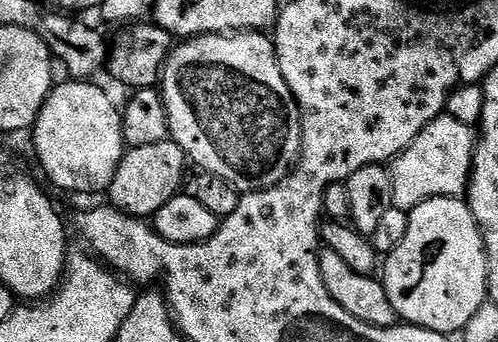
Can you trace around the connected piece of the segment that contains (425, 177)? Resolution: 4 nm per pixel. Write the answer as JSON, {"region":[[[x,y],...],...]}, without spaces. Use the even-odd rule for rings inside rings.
{"region":[[[449,113],[440,114],[410,146],[388,163],[393,206],[406,212],[432,198],[461,198],[469,189],[469,172],[473,169],[473,151],[478,135],[474,127],[459,124]]]}

